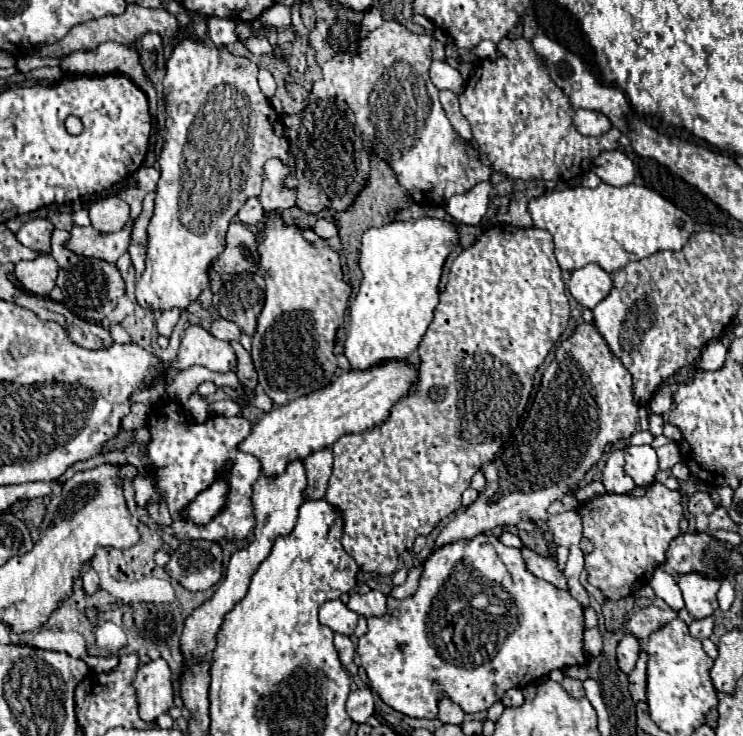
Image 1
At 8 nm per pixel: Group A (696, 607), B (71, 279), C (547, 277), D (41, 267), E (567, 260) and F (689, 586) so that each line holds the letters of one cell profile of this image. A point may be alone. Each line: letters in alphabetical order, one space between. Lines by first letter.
A F
B
C
D
E

